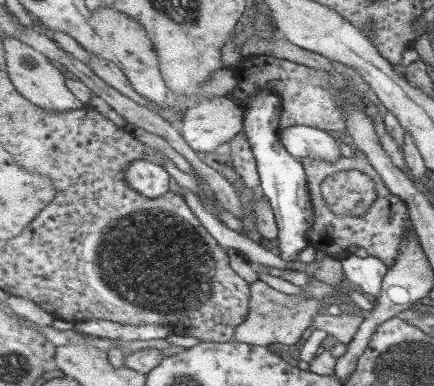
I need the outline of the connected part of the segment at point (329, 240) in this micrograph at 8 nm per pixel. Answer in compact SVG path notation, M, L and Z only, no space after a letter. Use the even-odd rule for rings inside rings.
M356 150L353 158L343 157L341 160L337 160L337 162L323 162L323 160L313 160L313 158L301 158L300 162L305 166L313 205L315 205L312 227L308 232L309 240L315 249L322 250L327 255L331 255L334 259L342 262L347 256L351 257L354 248L364 248L370 256L381 259L391 269L393 263L399 257L402 242L404 242L408 230L414 228L414 223L406 203L387 188L383 177L371 166L367 154ZM345 170L359 170L363 174L372 176L376 182L375 192L377 192L377 201L362 216L338 216L338 214L329 209L329 205L327 205L323 197L323 181L328 176L337 174L337 172L345 172Z

